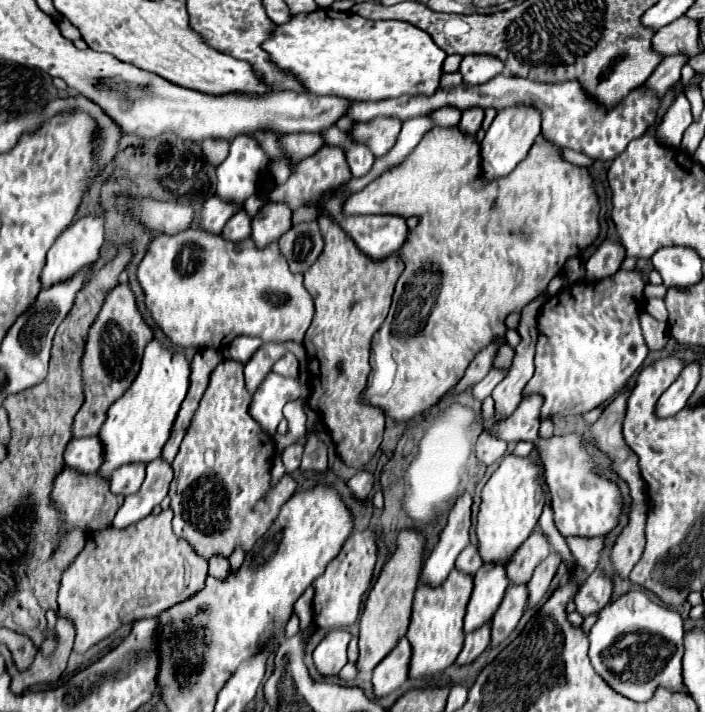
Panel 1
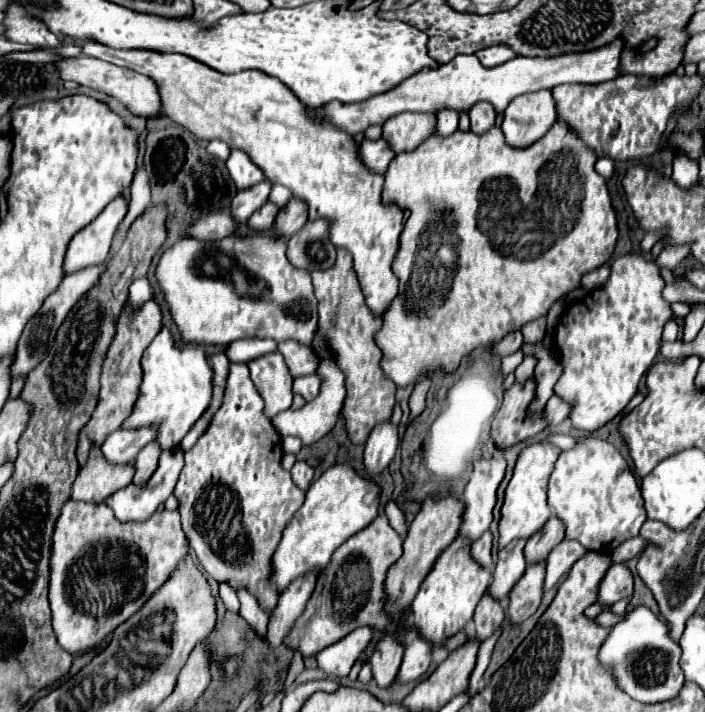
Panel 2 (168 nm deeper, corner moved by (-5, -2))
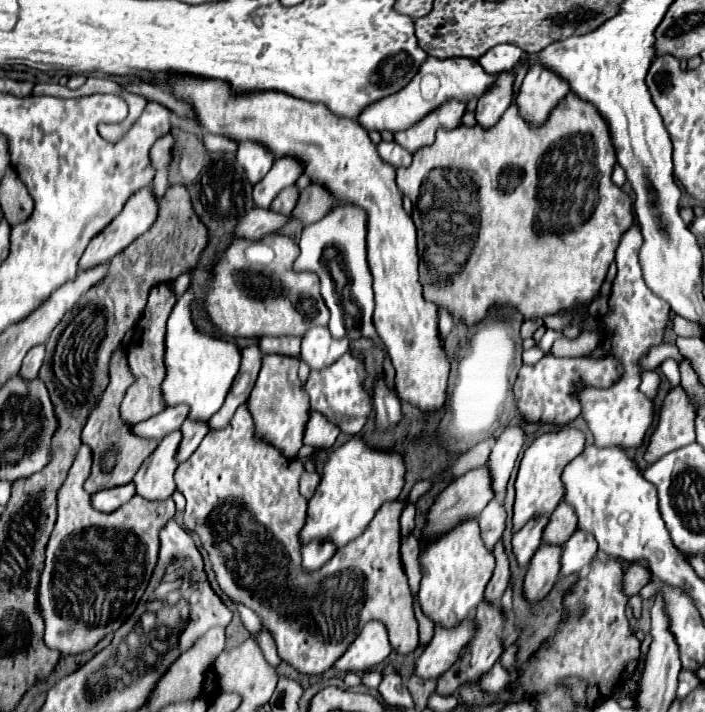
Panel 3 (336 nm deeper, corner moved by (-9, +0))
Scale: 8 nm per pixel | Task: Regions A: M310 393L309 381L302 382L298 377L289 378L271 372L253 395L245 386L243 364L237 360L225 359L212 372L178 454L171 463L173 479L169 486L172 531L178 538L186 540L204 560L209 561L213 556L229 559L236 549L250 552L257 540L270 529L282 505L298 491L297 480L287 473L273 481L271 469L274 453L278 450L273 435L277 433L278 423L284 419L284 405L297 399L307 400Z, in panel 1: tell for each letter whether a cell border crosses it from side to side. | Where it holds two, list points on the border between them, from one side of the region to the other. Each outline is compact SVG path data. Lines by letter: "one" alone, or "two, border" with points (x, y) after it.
A: two, border (253, 395), (248, 411), (255, 421), (272, 435)

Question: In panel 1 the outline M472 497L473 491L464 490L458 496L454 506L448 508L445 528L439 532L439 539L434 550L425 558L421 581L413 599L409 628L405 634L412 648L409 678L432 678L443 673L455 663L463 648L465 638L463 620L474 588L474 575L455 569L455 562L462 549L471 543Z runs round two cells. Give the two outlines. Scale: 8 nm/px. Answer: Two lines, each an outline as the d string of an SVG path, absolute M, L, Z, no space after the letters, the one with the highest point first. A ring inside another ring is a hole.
M464 490L458 496L454 506L448 508L445 528L439 532L439 539L434 550L425 558L421 583L433 587L439 586L455 569L455 562L462 549L471 543L472 497L473 491Z
M452 570L439 586L419 583L413 599L413 610L405 638L412 648L409 678L432 678L455 663L463 648L463 620L474 588L474 575Z

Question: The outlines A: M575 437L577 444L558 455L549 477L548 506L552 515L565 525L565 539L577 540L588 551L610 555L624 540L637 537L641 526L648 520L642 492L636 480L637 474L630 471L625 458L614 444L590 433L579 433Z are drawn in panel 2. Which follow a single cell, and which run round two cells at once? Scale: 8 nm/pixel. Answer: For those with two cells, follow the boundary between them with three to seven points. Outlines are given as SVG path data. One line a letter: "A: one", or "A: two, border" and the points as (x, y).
A: one

